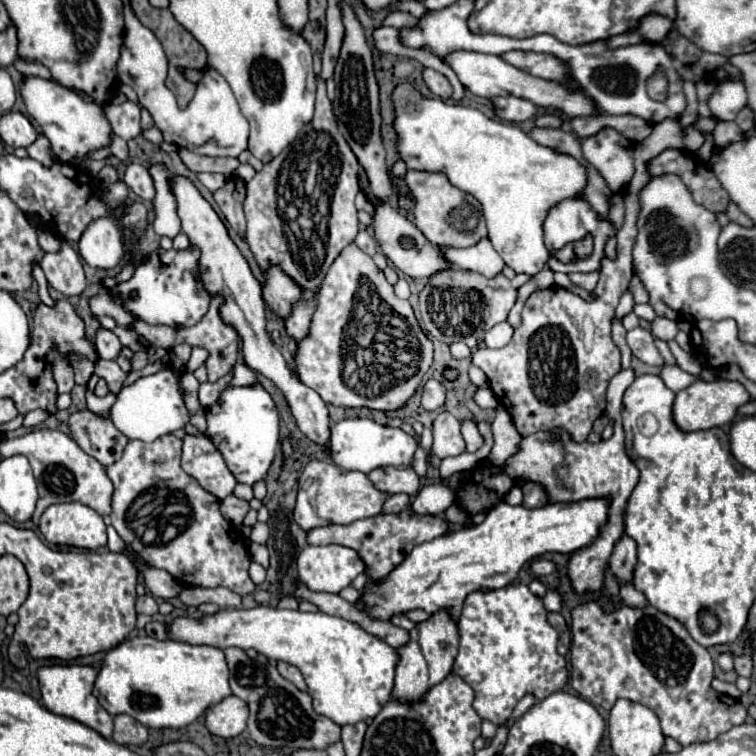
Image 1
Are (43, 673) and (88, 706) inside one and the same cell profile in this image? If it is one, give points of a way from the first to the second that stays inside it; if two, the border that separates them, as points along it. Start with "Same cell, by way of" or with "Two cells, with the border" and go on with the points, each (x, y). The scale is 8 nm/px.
Same cell, by way of (69, 675), (84, 712), (89, 707)

